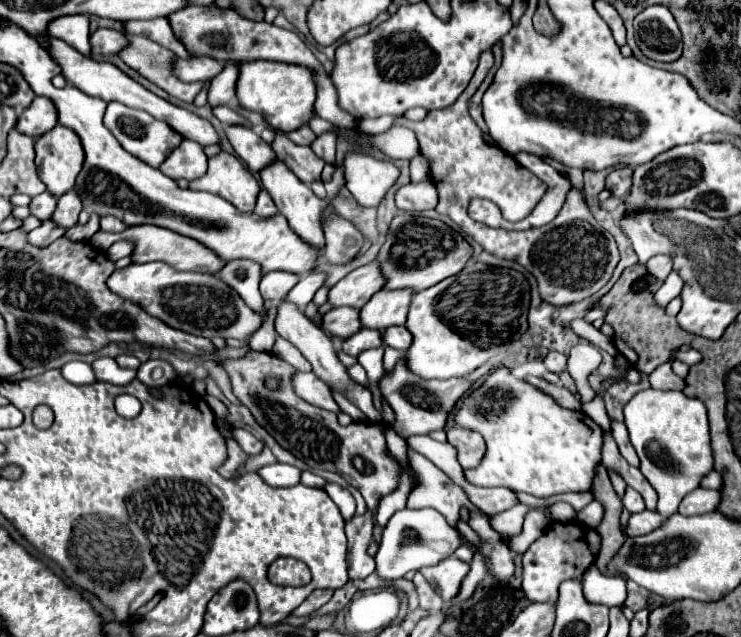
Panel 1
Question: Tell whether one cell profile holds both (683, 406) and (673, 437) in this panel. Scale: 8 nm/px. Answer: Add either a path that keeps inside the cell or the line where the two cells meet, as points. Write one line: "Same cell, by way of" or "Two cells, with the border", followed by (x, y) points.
Same cell, by way of (680, 425)

